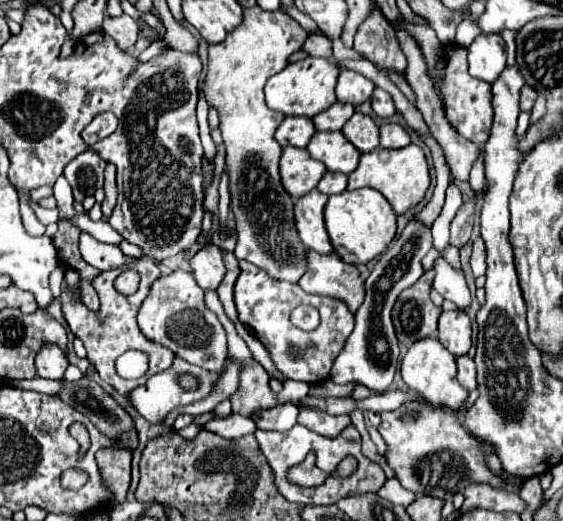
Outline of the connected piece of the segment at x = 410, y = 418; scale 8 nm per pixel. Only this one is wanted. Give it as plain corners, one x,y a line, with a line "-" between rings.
410,401
398,411
382,413
378,431
388,443
388,465
396,471
398,481
414,493
448,497
470,483
488,483
506,493
520,493
522,489
524,479
510,475
504,469
502,475
498,475
486,465
486,457
496,455
494,445
486,443
486,439
476,439
468,429
464,429
458,411
436,407
428,401

